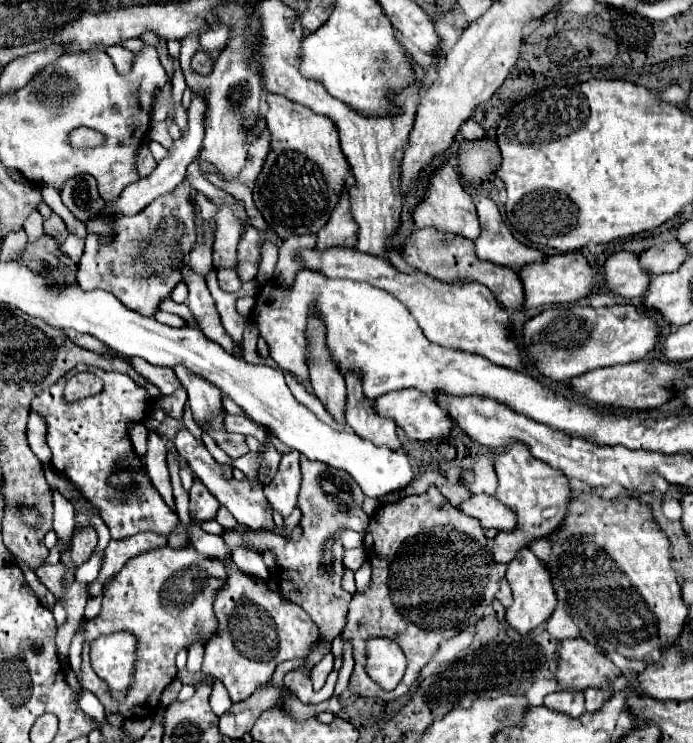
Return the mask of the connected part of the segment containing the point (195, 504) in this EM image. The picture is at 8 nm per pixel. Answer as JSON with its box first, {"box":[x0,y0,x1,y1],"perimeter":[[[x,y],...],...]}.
{"box":[190,482,220,520],"perimeter":[[[194,482],[194,486],[190,488],[190,516],[192,520],[214,520],[216,512],[218,512],[220,504],[216,504],[216,498],[208,492],[208,488],[204,488],[202,482]]]}

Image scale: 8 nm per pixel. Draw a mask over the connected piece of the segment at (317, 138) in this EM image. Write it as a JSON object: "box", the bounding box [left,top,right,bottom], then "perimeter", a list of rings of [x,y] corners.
{"box":[254,94,354,240],"perimeter":[[[268,94],[268,104],[270,108],[266,112],[266,122],[272,134],[272,142],[270,142],[270,154],[254,184],[256,208],[262,212],[268,226],[282,240],[296,234],[318,234],[318,230],[326,226],[326,222],[330,220],[330,212],[338,204],[342,192],[354,184],[352,168],[338,144],[336,126],[332,124],[332,120],[326,120],[326,116],[316,116],[310,108],[298,106],[284,96]]]}

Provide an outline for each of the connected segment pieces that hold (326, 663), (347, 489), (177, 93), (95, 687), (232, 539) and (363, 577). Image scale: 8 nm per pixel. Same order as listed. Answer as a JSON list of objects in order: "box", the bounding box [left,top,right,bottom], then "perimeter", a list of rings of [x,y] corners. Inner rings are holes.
[{"box":[310,642,334,692],"perimeter":[[[326,642],[326,644],[322,644],[322,646],[324,646],[326,654],[324,654],[324,658],[312,668],[312,674],[310,674],[310,678],[312,678],[312,686],[314,686],[316,692],[324,686],[328,674],[330,674],[334,668],[334,656],[332,656],[332,648],[330,648],[330,644]]]},{"box":[244,456,368,642],"perimeter":[[[306,456],[300,458],[302,468],[302,488],[298,496],[298,506],[302,510],[302,528],[304,536],[298,542],[286,540],[286,538],[274,538],[274,532],[246,532],[244,538],[252,550],[266,552],[270,550],[276,556],[276,562],[280,566],[280,590],[282,594],[302,606],[310,618],[320,628],[322,636],[332,642],[334,636],[342,632],[346,626],[348,616],[348,604],[352,600],[352,594],[344,592],[340,586],[342,572],[344,572],[344,548],[340,544],[338,532],[344,528],[366,532],[368,528],[368,516],[362,512],[362,500],[364,494],[358,488],[358,484],[352,480],[352,476],[344,470],[330,468],[324,462],[312,462]]]},{"box":[172,58,186,106],"perimeter":[[[172,58],[172,62],[174,62],[174,76],[172,76],[172,86],[174,86],[174,104],[178,106],[180,104],[180,100],[182,100],[182,92],[184,92],[184,88],[186,88],[186,82],[184,82],[184,72],[182,72],[182,68],[180,68],[180,60],[178,58]]]},{"box":[78,546,224,718],"perimeter":[[[170,546],[144,552],[132,558],[104,588],[102,610],[96,618],[84,622],[84,648],[82,648],[82,674],[78,676],[82,688],[92,690],[98,700],[104,704],[106,714],[122,714],[128,718],[152,716],[160,706],[160,694],[174,680],[176,654],[180,648],[190,646],[198,634],[204,634],[204,642],[216,634],[216,618],[212,612],[214,592],[224,580],[224,566],[218,560],[208,560],[206,556],[196,556],[192,548],[172,550]],[[112,632],[132,632],[138,638],[138,662],[134,684],[124,700],[124,704],[112,704],[108,688],[102,680],[96,678],[90,666],[90,642],[100,634]]]},{"box":[224,526,246,550],"perimeter":[[[238,526],[236,530],[226,530],[224,540],[226,540],[226,544],[228,544],[230,550],[234,550],[234,548],[238,548],[238,546],[246,546],[246,544],[242,542],[242,536],[238,534],[240,530],[244,530],[244,526]]]},{"box":[356,560,370,592],"perimeter":[[[368,560],[360,570],[356,570],[356,592],[366,592],[370,588],[370,564]]]}]

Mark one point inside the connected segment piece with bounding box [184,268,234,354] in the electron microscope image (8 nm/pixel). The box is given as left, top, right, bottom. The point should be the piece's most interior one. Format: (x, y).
(200, 302)

